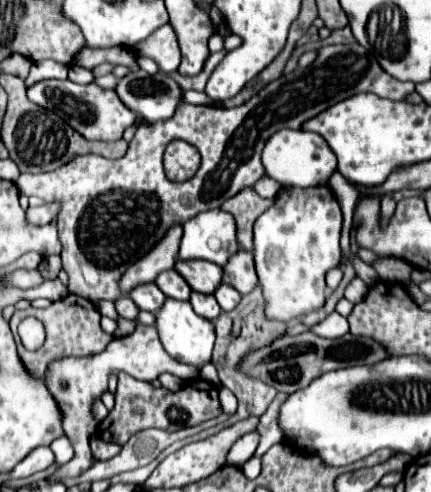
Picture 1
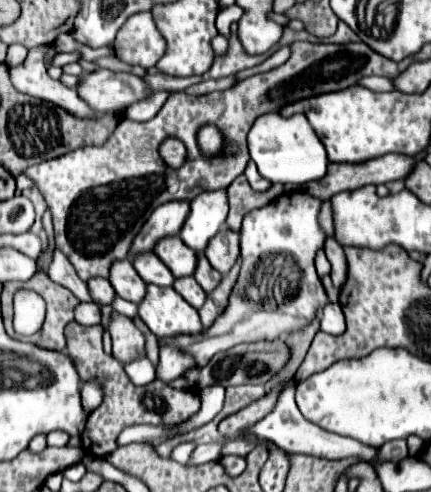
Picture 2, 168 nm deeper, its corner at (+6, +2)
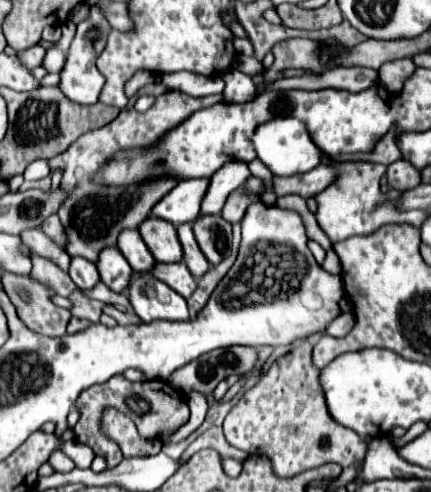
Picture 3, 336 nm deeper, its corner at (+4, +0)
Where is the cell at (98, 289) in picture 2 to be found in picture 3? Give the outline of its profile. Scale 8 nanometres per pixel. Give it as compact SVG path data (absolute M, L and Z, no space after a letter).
M72 258L70 278L80 290L92 290L100 282L98 268L92 266L92 262L84 262L84 258Z

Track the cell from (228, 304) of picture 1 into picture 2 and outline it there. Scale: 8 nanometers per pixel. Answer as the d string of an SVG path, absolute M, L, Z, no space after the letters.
M198 252L198 268L194 270L194 278L196 278L196 282L198 282L206 292L214 290L214 288L218 286L218 282L220 282L220 272L216 272L216 270L210 266L210 262L208 262L206 256L204 256L204 252Z

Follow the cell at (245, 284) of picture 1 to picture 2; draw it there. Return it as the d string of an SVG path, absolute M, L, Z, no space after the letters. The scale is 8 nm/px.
M222 228L222 232L218 232L214 240L210 240L204 254L210 260L212 268L216 268L220 274L226 274L240 256L238 232L232 232L230 228Z

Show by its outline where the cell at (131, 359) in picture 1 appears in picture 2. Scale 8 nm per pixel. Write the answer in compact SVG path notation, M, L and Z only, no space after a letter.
M112 312L109 332L112 339L112 354L120 362L132 362L144 356L144 336L128 316Z

